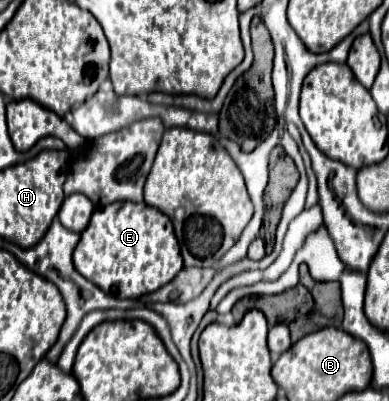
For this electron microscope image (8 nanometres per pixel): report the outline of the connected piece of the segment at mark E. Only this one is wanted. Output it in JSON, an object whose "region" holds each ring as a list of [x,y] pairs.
{"region":[[[116,201],[106,207],[98,207],[94,211],[90,225],[84,229],[74,249],[74,267],[78,269],[80,275],[84,275],[88,281],[98,285],[108,295],[120,299],[130,299],[130,297],[134,299],[170,283],[176,277],[176,273],[182,269],[182,255],[178,249],[178,239],[174,237],[174,227],[170,217],[166,217],[158,209],[152,209],[146,203]]]}

